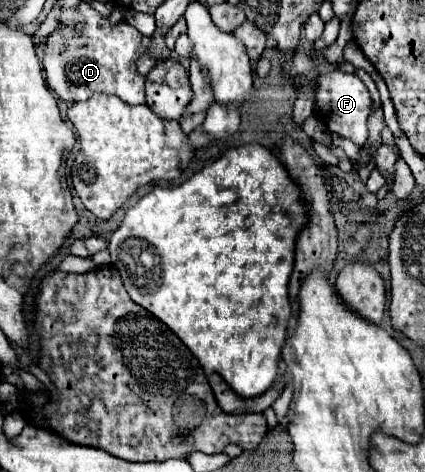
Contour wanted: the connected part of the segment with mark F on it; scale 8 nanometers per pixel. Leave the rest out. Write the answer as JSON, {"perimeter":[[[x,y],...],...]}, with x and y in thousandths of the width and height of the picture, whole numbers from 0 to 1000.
{"perimeter":[[[760,146],[746,163],[746,248],[765,256],[774,278],[788,278],[816,294],[826,294],[835,307],[854,311],[868,294],[864,252],[873,244],[873,201],[854,172],[835,155],[807,155],[788,146]]]}

